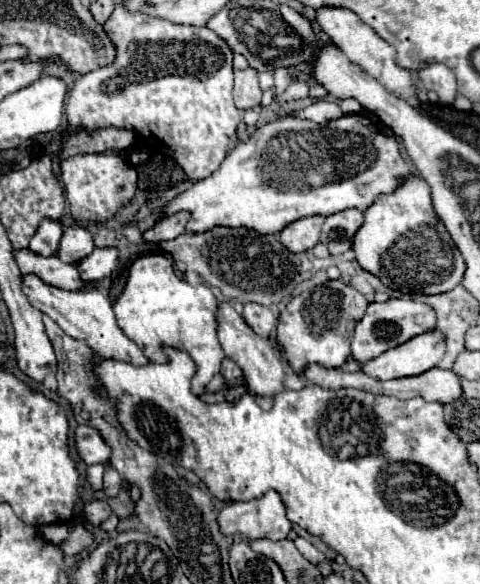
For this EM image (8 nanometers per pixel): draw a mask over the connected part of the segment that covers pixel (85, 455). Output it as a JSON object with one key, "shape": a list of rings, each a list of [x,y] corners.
{"shape":[[[80,425],[76,429],[76,449],[86,465],[108,463],[110,453],[112,453],[112,449],[106,445],[106,441],[98,433],[98,429],[94,429],[90,425]]]}

